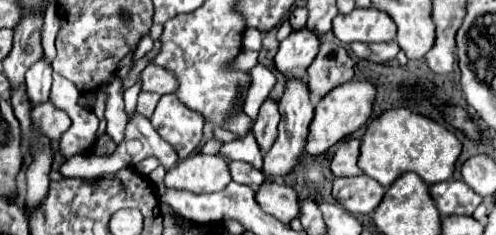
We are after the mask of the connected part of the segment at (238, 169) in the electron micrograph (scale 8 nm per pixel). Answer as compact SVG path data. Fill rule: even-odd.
M232 161L232 163L230 163L230 177L232 177L232 181L242 183L242 185L248 185L248 187L252 187L254 191L258 191L260 185L264 183L262 171L254 169L252 165L248 165L248 163L244 163L244 161Z

